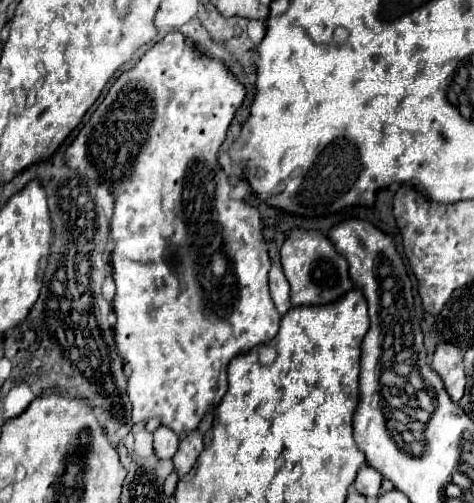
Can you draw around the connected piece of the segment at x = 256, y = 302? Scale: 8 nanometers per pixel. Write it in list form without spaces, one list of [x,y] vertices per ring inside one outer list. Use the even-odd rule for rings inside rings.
[[[170,32],[160,42],[156,42],[136,62],[136,66],[132,70],[128,70],[128,72],[124,72],[116,78],[116,82],[110,86],[108,94],[104,96],[104,100],[100,102],[100,106],[96,108],[92,118],[82,126],[82,130],[78,132],[74,142],[66,148],[66,164],[72,170],[78,170],[82,176],[92,178],[98,184],[106,186],[114,196],[114,214],[112,214],[112,220],[110,220],[110,236],[112,236],[112,244],[114,244],[114,250],[112,250],[112,278],[114,278],[114,284],[116,284],[116,296],[112,300],[114,314],[116,314],[114,340],[116,340],[116,350],[118,350],[120,358],[132,370],[130,378],[128,378],[128,396],[130,396],[130,402],[132,402],[132,408],[134,408],[132,410],[132,420],[142,422],[142,420],[158,416],[164,426],[172,428],[180,436],[186,436],[188,432],[192,432],[198,426],[198,422],[202,420],[204,412],[208,412],[212,406],[216,406],[222,400],[222,396],[226,394],[226,388],[228,388],[228,384],[226,384],[226,366],[228,366],[228,362],[240,352],[248,352],[254,346],[270,342],[276,336],[278,326],[280,326],[280,314],[278,314],[278,310],[276,310],[276,306],[270,298],[270,292],[268,292],[270,258],[268,258],[266,240],[262,236],[264,226],[262,226],[260,212],[254,206],[250,206],[248,202],[230,198],[230,188],[232,186],[228,182],[226,172],[218,164],[218,150],[220,150],[220,146],[226,138],[226,130],[228,130],[234,114],[238,112],[238,108],[244,102],[244,96],[246,96],[244,86],[238,82],[238,78],[232,74],[232,70],[222,60],[208,58],[206,54],[196,50],[194,42],[184,38],[184,34]],[[212,240],[218,242],[220,252],[227,254],[228,270],[226,270],[224,276],[214,276],[212,272],[204,270],[204,264],[208,264],[208,262],[200,260],[200,256],[198,256],[200,250],[196,250],[196,252],[192,250],[192,246],[202,246],[202,244],[196,244],[196,242],[212,242]],[[158,260],[178,262],[178,266],[152,266]]]

